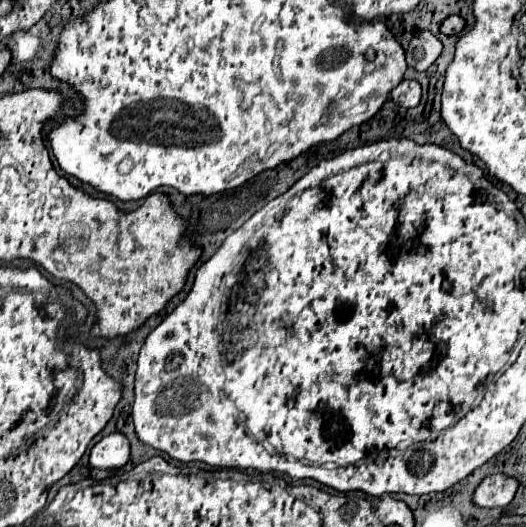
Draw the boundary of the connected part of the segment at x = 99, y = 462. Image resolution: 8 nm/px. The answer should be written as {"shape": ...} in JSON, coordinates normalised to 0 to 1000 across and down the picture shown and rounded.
{"shape":[[[215,820],[200,831],[192,831],[169,865],[173,884],[181,888],[200,888],[200,892],[215,892],[215,888],[230,888],[245,877],[245,839],[234,824]]]}

